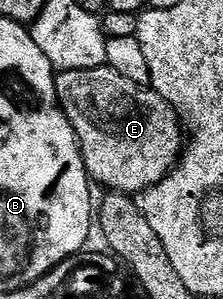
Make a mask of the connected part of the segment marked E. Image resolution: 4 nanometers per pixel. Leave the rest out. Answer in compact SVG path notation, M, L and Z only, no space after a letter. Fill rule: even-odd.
M107 65L94 69L70 69L56 77L56 96L60 110L70 121L80 143L84 167L89 180L108 188L112 193L123 193L133 197L149 191L162 182L180 161L186 146L186 136L180 126L176 111L151 86L130 81L122 73Z

